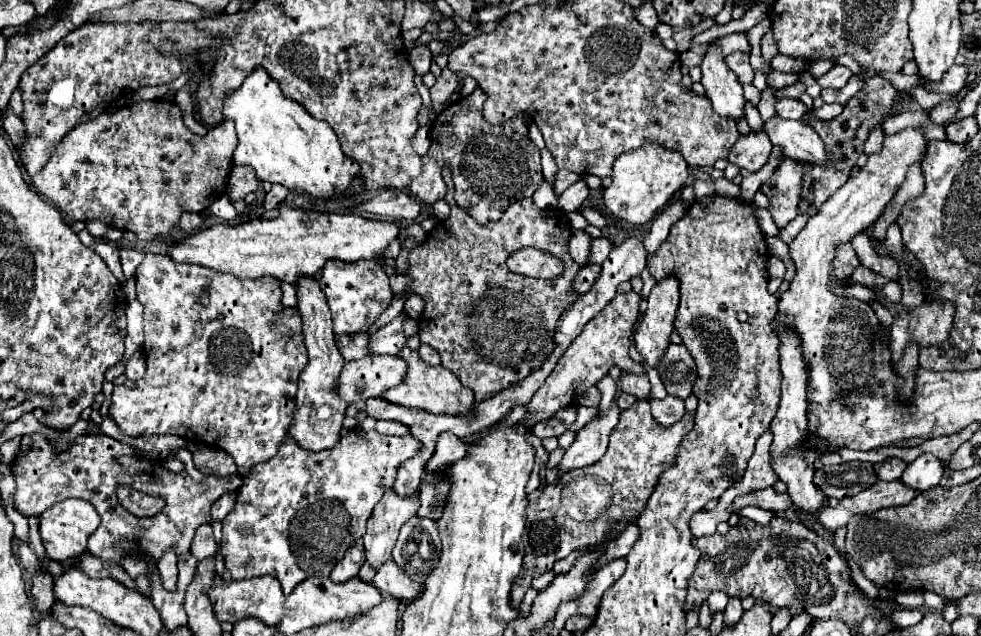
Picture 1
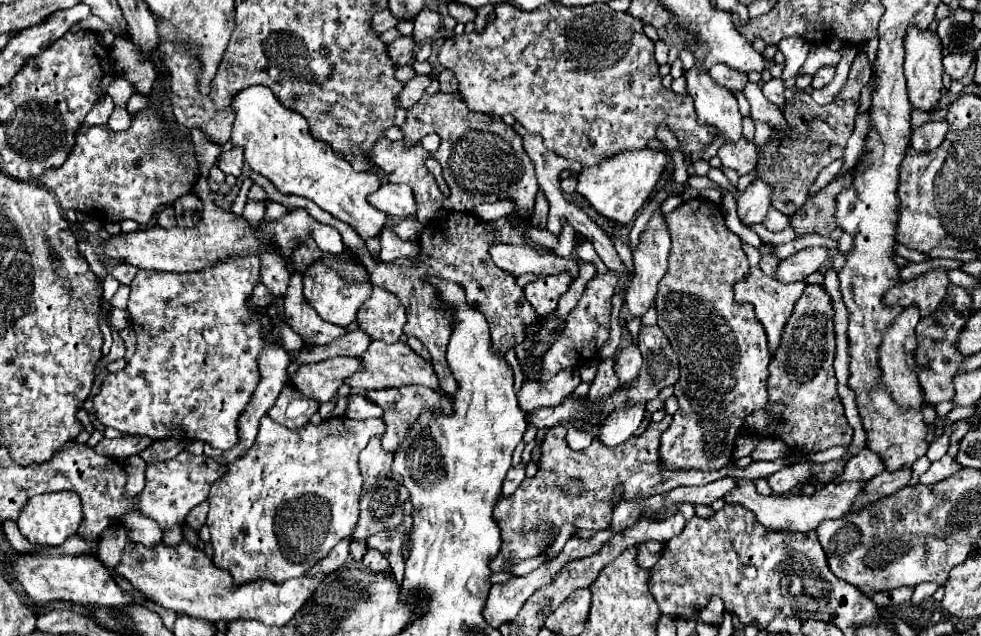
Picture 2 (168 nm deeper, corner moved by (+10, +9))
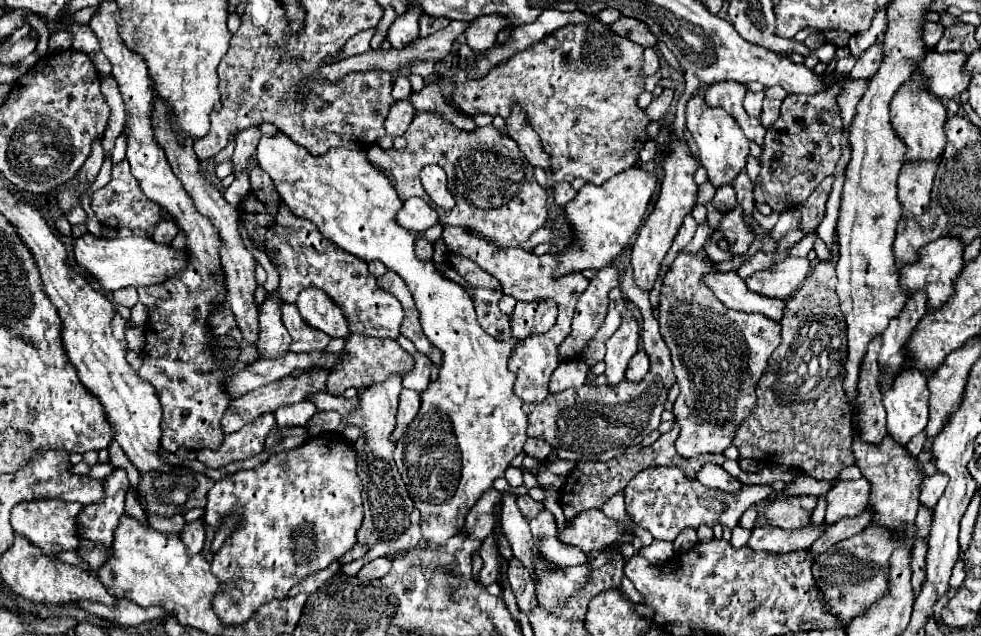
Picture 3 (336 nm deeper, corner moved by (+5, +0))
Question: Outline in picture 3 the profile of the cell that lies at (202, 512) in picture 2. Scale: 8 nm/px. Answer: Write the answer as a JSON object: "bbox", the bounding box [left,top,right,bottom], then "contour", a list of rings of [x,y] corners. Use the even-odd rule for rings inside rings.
{"bbox":[179,520,205,554],"contour":[[[195,520],[195,522],[185,524],[185,528],[181,530],[179,538],[187,546],[187,552],[189,554],[199,554],[203,550],[203,544],[205,544],[205,528],[203,528],[203,522],[201,520]]]}

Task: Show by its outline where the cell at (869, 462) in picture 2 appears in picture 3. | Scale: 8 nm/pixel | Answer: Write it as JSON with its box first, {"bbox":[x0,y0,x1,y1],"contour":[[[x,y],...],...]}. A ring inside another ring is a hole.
{"bbox":[825,480,869,524],"contour":[[[841,480],[835,488],[827,492],[827,514],[825,524],[835,524],[841,518],[855,518],[865,512],[869,498],[869,482],[859,480]]]}

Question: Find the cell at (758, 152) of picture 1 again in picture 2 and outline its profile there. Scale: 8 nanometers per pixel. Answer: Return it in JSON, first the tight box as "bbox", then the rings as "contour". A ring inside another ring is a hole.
{"bbox":[718,137,758,175],"contour":[[[740,137],[738,141],[728,141],[718,149],[718,157],[722,159],[724,167],[736,169],[740,175],[746,175],[758,163],[758,153],[754,141]]]}

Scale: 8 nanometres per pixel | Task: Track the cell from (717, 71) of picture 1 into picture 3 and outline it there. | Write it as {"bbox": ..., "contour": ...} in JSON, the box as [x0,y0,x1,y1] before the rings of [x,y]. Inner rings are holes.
{"bbox":[687,96,749,188],"contour":[[[695,96],[687,102],[687,130],[699,148],[699,162],[707,170],[707,180],[715,188],[733,184],[735,176],[745,168],[749,156],[749,140],[741,128],[737,128],[733,116],[721,108],[709,108],[701,96]]]}

